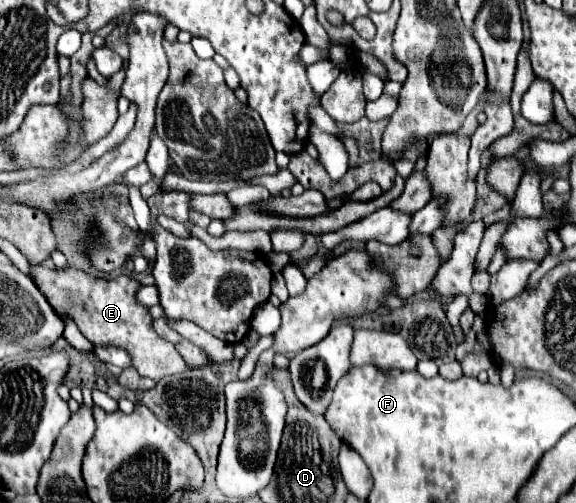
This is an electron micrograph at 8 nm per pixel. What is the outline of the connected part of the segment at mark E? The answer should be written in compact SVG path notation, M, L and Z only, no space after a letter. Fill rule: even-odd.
M32 265L32 273L34 273L38 289L46 295L48 303L54 307L56 313L70 315L74 319L74 323L78 325L80 333L92 345L110 343L110 345L118 345L118 347L126 349L134 367L144 377L150 377L158 383L166 375L180 375L180 373L192 369L182 359L182 355L176 351L174 345L170 345L168 341L164 341L162 337L158 337L154 333L152 317L150 317L148 309L138 305L138 301L134 301L134 293L140 285L136 279L120 275L116 279L104 281L104 279L92 277L92 275L72 269L72 267L68 267L64 271L56 271L56 269L52 271L52 269L44 269L40 265L38 267Z

